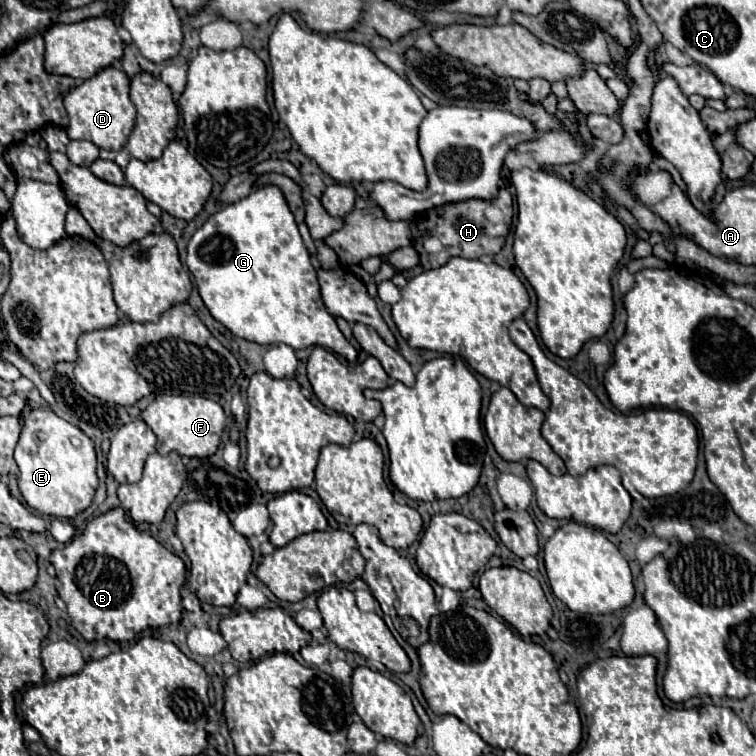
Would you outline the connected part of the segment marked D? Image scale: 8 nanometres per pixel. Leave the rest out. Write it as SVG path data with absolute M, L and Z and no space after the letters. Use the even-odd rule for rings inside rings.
M107 66L93 78L81 82L65 94L65 110L69 114L67 136L73 140L91 140L99 148L121 150L135 126L135 104L129 98L129 78L119 66Z

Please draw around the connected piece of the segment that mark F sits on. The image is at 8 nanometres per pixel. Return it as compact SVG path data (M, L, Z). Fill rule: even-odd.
M197 394L195 396L159 396L145 408L141 418L155 432L157 452L161 456L167 456L169 452L177 452L179 456L187 456L187 458L209 458L215 454L225 426L223 408L217 402Z

